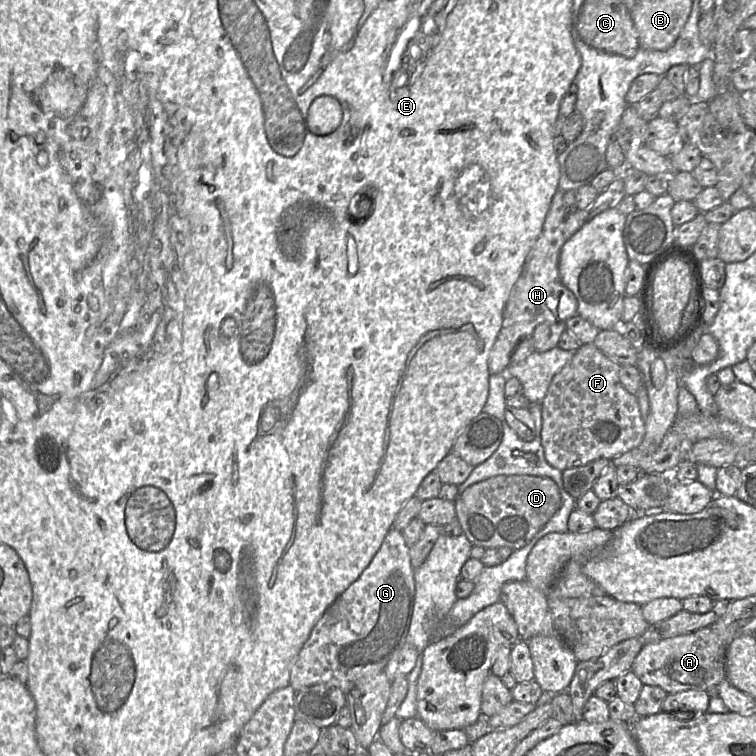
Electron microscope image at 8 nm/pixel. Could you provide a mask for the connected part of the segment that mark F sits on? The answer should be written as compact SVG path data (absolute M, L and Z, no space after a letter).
M588 343L581 345L574 352L571 361L554 375L544 399L540 403L542 416L541 443L544 449L545 459L552 467L563 471L565 469L583 466L599 458L610 460L611 463L611 460L616 456L624 454L640 445L645 433L644 421L641 418L640 409L635 395L629 393L620 382L619 368L619 364L606 357L593 343Z

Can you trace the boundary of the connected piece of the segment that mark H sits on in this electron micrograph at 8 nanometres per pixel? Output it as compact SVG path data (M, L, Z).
M621 172L602 193L597 195L592 205L586 209L578 209L572 213L567 212L563 203L564 192L558 189L554 194L541 234L527 254L522 272L510 292L504 308L503 326L488 358L490 374L506 373L511 364L511 354L516 345L522 339L531 336L538 324L566 322L570 317L577 314L577 299L573 292L562 283L559 276L560 250L564 243L586 222L607 209L617 208L626 195Z

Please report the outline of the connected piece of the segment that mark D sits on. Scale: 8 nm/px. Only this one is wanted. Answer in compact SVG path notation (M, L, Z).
M498 475L468 487L455 500L456 516L464 534L474 546L485 550L509 547L513 551L527 545L537 532L559 510L561 496L556 483L546 477L530 475Z

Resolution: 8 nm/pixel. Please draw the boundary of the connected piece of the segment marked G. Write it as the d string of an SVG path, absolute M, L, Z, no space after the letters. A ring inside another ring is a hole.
M391 528L371 563L314 625L291 668L289 685L298 692L315 684L327 684L347 695L363 678L384 670L392 656L406 644L415 601L414 574L403 534Z

